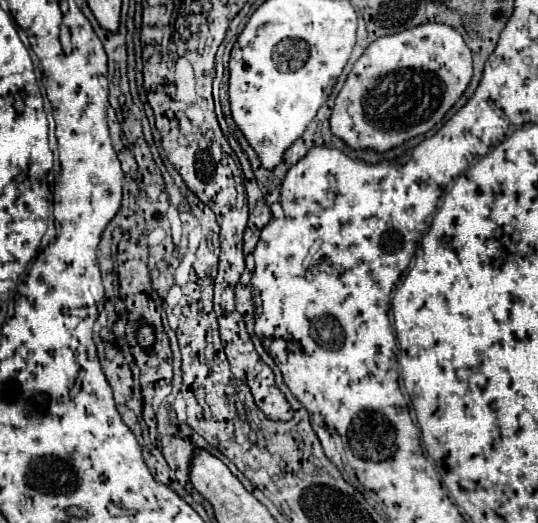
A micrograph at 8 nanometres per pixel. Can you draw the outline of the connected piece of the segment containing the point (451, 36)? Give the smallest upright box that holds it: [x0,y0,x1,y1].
[330,24,472,152]

